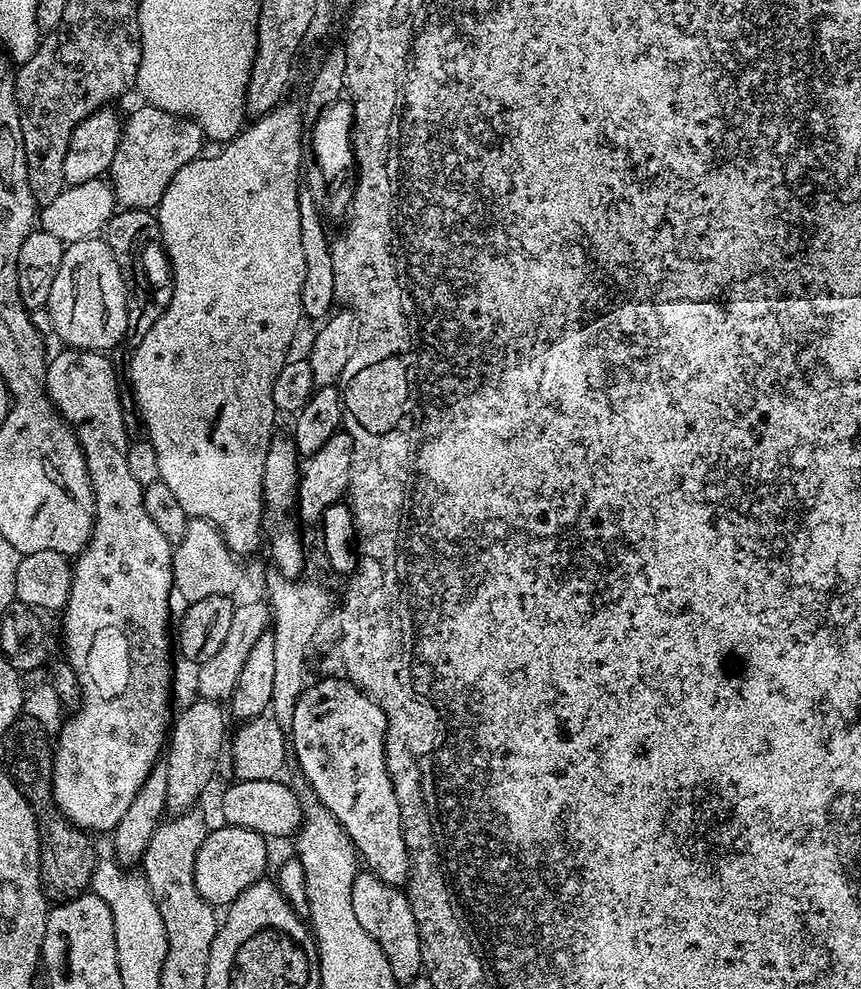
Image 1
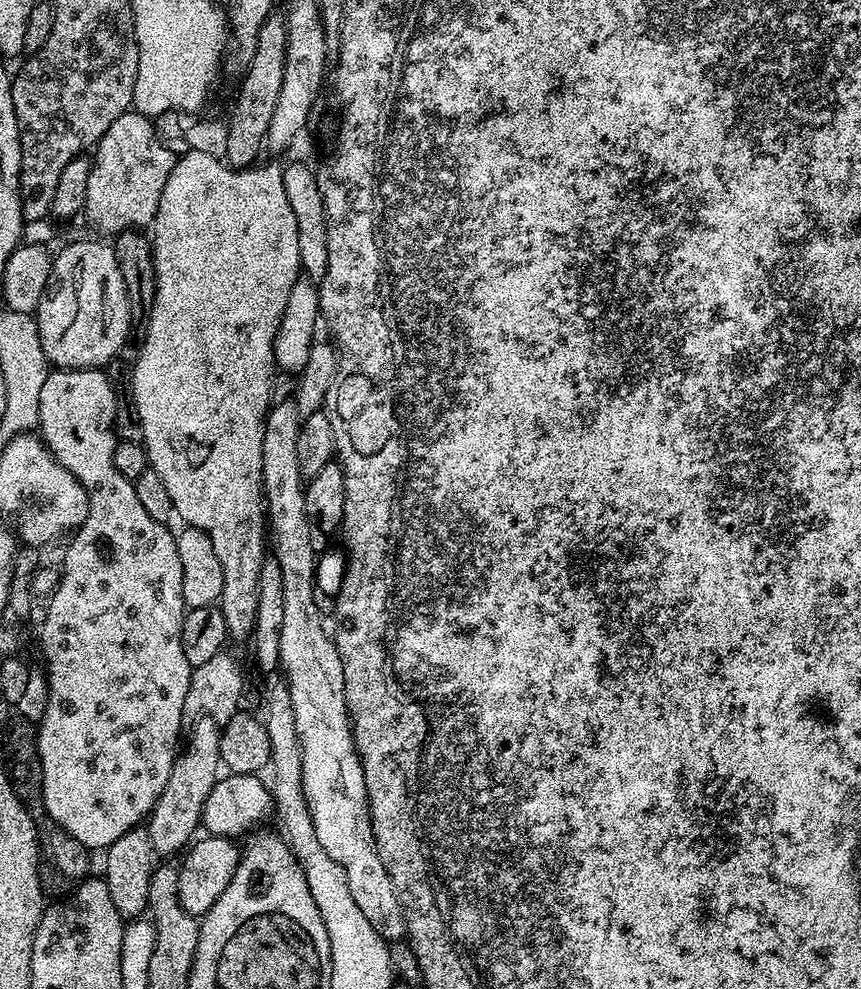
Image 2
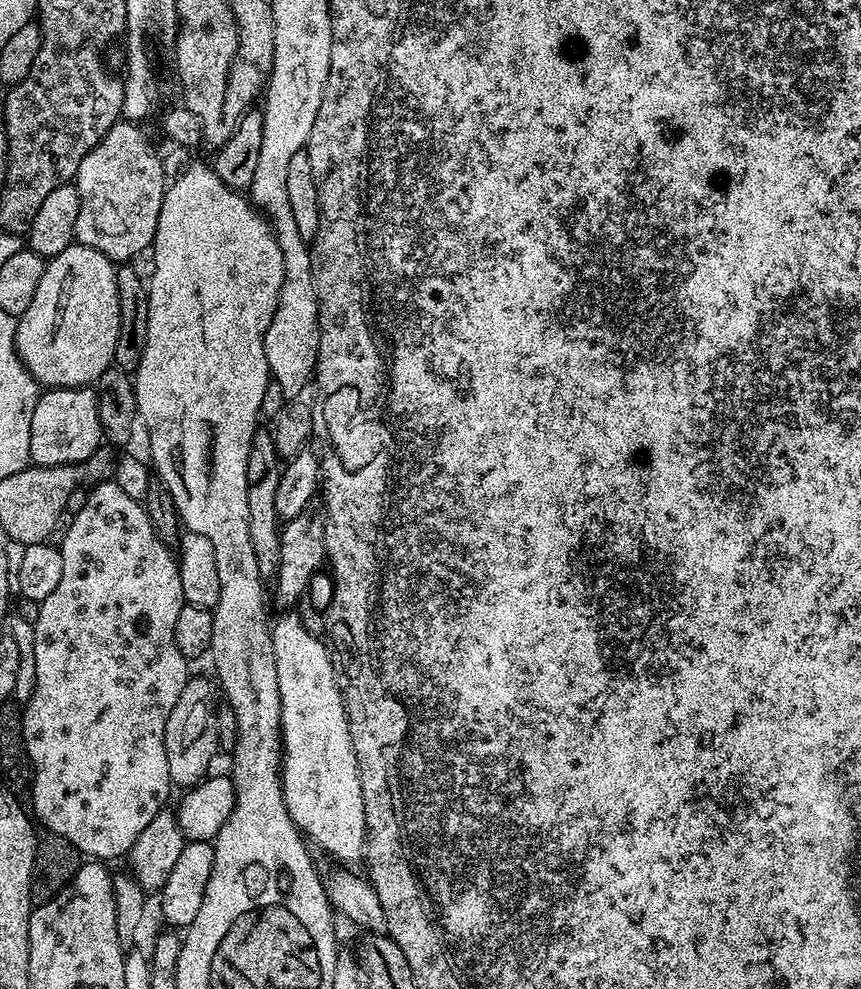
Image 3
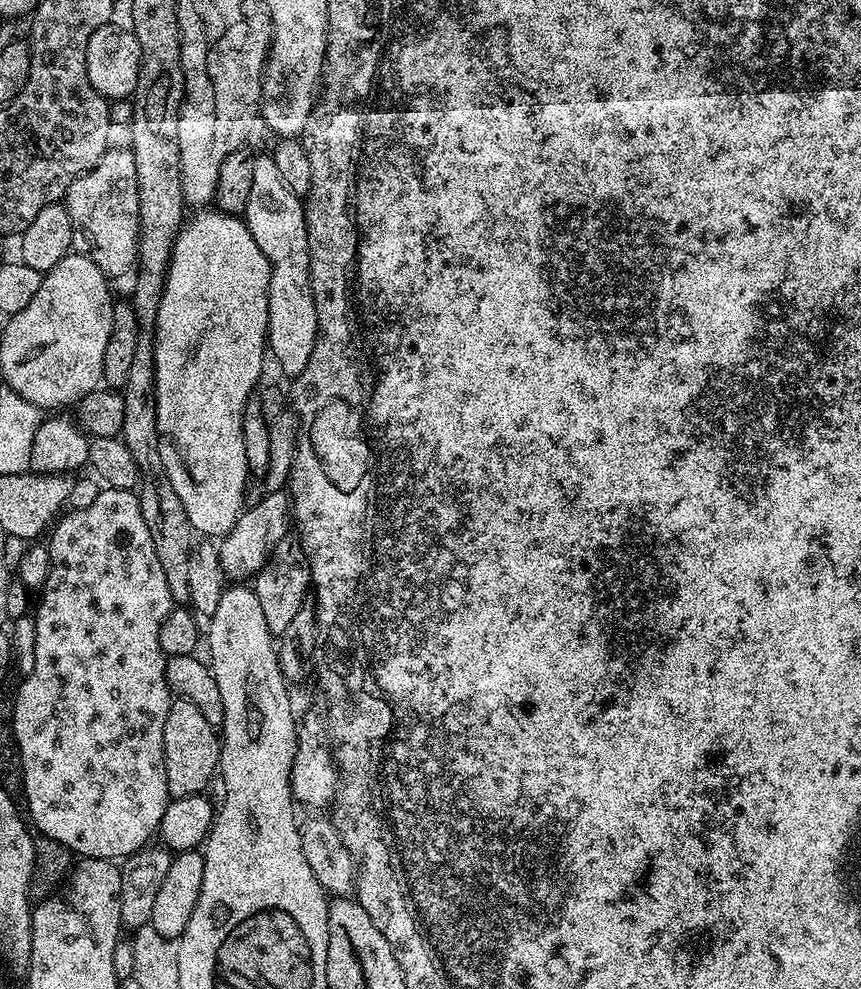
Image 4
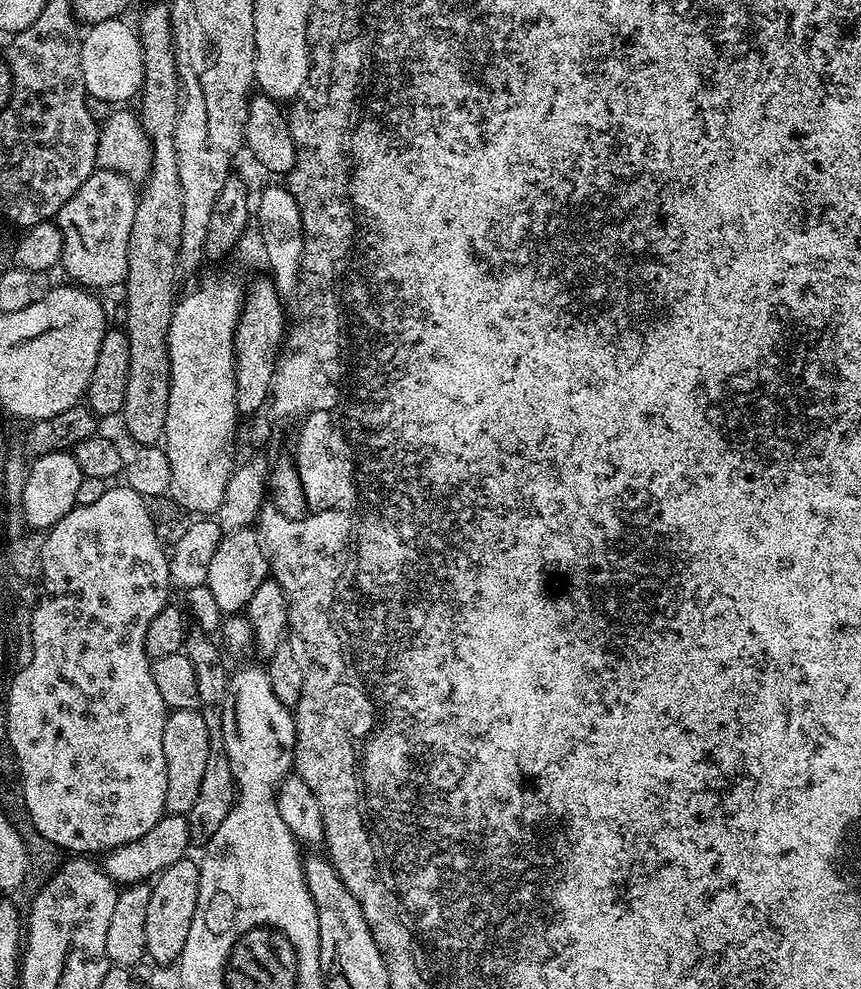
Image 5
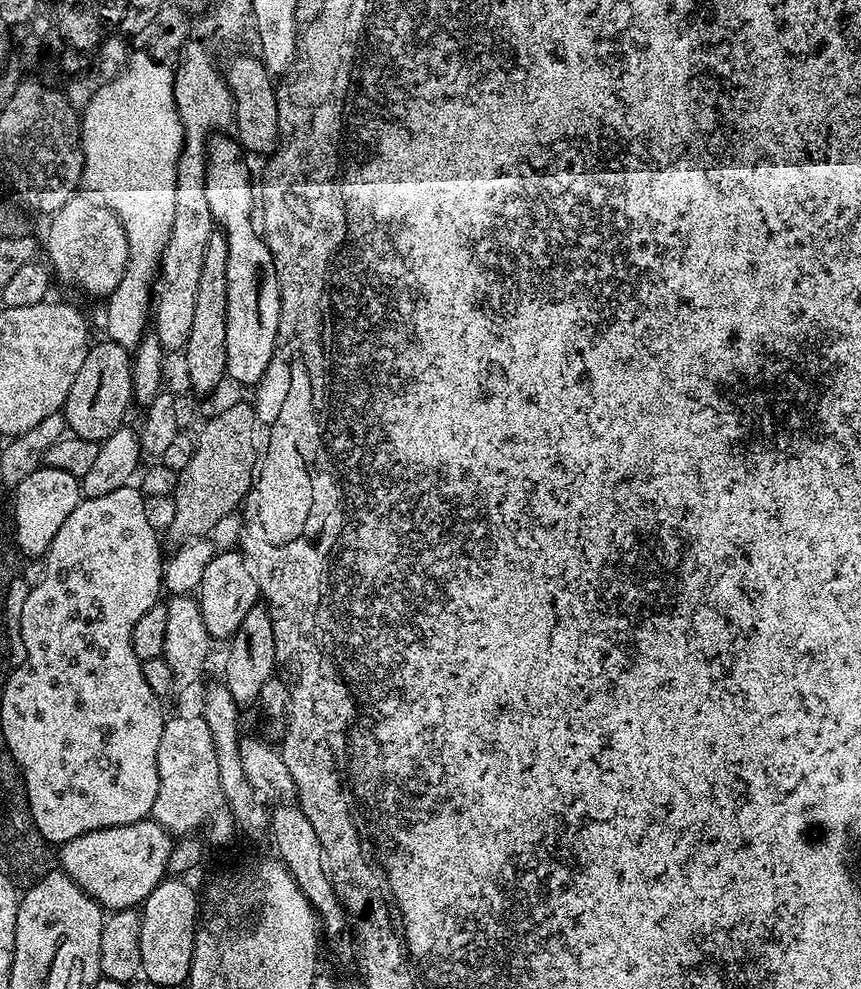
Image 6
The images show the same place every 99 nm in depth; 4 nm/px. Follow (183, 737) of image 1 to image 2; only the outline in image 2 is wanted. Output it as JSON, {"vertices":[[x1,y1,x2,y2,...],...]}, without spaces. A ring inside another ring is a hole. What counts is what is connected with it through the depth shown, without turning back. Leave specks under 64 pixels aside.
{"vertices":[[201,716,193,724,196,725,193,726,192,733,189,736,187,733,186,743,179,749,170,779,166,782,166,790,162,790,151,816,146,821,152,851,160,858,172,858,175,852,183,853,189,847,190,841,201,827,200,815,206,798,210,798,210,790,214,790,222,772,219,756,221,725,210,716]]}

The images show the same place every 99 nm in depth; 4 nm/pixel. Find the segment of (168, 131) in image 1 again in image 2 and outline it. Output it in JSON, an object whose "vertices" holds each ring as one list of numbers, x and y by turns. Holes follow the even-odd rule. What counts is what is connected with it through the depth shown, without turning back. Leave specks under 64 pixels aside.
{"vertices":[[135,110,124,112,114,120,110,130,102,134,100,143,96,145,91,157,92,169,90,182,86,182,86,202,83,211,83,215,88,216,89,222,98,231,119,234,144,230,155,220,158,202,162,198,162,186,166,186,166,178,170,178,170,170,174,170,178,159,177,153,172,153,160,140,163,139,161,133,157,132,155,123]]}

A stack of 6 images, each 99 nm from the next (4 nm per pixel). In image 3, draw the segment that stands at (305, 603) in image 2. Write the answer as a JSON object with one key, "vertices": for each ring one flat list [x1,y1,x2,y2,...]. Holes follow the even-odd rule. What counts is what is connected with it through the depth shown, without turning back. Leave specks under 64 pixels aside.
{"vertices":[[288,610,284,616,275,617,272,624,272,645,274,646,274,666,278,666,278,694,280,695,280,738,282,741,282,779,284,781,284,801,290,818,295,822,297,828,313,845,325,848,334,859,340,860,345,865,352,866,355,860,364,860,364,842,368,838,368,827,366,826,366,814,362,802,362,782,360,781,360,763,356,761,354,754,354,742,350,738,348,729,348,715,344,709,344,695,340,693,340,687,336,681,336,668,332,665,332,653,329,645,323,639,316,640,316,636,295,616,295,611]]}

